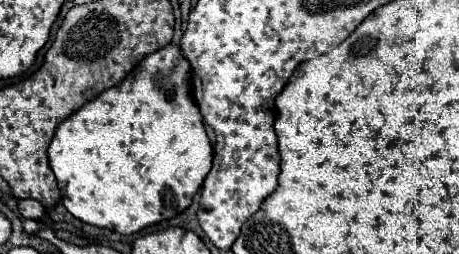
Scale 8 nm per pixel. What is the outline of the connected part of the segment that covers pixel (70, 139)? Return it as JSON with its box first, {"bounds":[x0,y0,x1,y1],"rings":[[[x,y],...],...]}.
{"bounds":[48,44,212,234],"rings":[[[170,44],[150,56],[146,56],[140,66],[136,68],[136,72],[132,72],[124,84],[118,84],[114,88],[108,88],[104,90],[102,94],[98,94],[94,100],[86,102],[80,110],[76,110],[72,116],[68,116],[58,128],[56,128],[56,134],[50,142],[50,148],[48,148],[48,158],[50,158],[50,168],[54,170],[56,174],[56,180],[58,180],[58,186],[60,186],[60,192],[62,192],[62,204],[66,206],[66,210],[86,222],[86,224],[92,224],[92,226],[98,226],[98,228],[108,228],[108,230],[114,230],[118,234],[134,234],[134,232],[140,232],[144,230],[146,226],[152,226],[152,224],[158,224],[162,220],[170,220],[174,218],[176,214],[184,212],[190,204],[192,204],[192,198],[194,194],[200,190],[204,178],[208,176],[210,168],[212,168],[212,146],[210,146],[210,140],[206,136],[206,130],[204,130],[204,124],[202,124],[202,116],[200,116],[200,110],[198,106],[194,104],[192,100],[192,92],[190,92],[190,64],[188,60],[182,56],[180,48],[176,44]]]}

